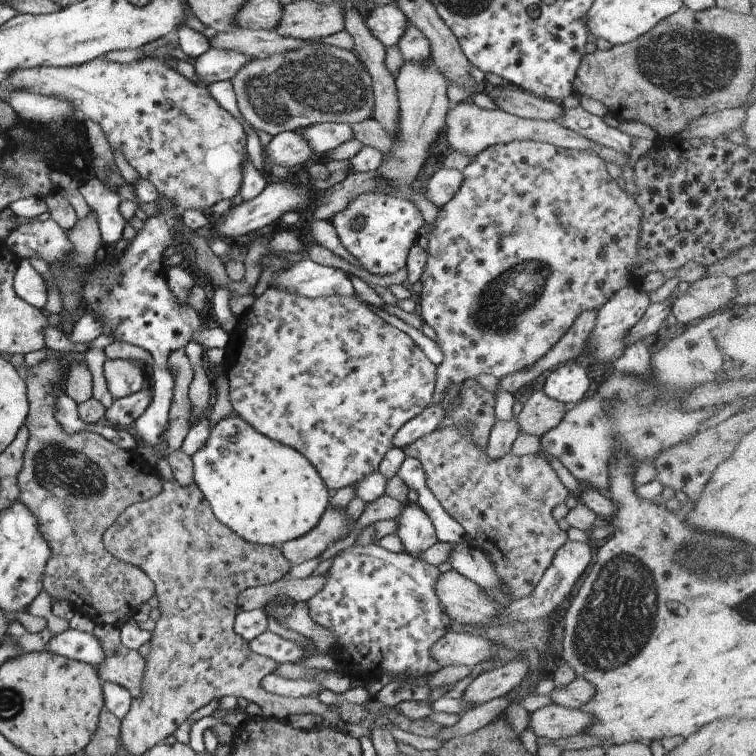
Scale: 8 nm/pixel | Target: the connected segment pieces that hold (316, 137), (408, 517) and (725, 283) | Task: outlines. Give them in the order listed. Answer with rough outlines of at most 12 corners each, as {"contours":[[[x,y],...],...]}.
{"contours":[[[320,123],[302,136],[316,154],[354,140],[348,123]],[[407,501],[396,519],[405,552],[420,559],[437,534],[425,509]],[[702,277],[674,299],[672,314],[688,325],[729,306],[732,277]]]}

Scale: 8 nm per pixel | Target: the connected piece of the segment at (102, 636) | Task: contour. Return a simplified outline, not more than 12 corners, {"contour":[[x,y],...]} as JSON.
{"contour":[[96,625],[106,660],[101,680],[142,694],[142,654],[126,648],[121,627]]}

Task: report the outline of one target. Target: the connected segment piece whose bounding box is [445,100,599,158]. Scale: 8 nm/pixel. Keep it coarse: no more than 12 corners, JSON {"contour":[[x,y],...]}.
{"contour":[[468,100],[446,112],[453,150],[474,158],[512,141],[599,146],[559,121],[520,118]]}

